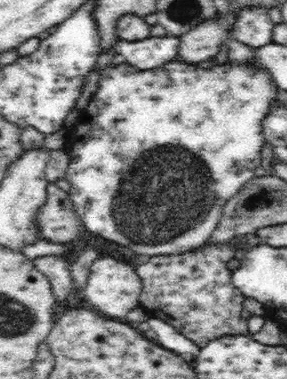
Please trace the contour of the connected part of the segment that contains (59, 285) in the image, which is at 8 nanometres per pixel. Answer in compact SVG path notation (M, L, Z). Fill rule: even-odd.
M43 256L33 260L35 269L42 272L53 289L55 301L61 303L73 292L74 283L70 273L70 264L63 257Z

